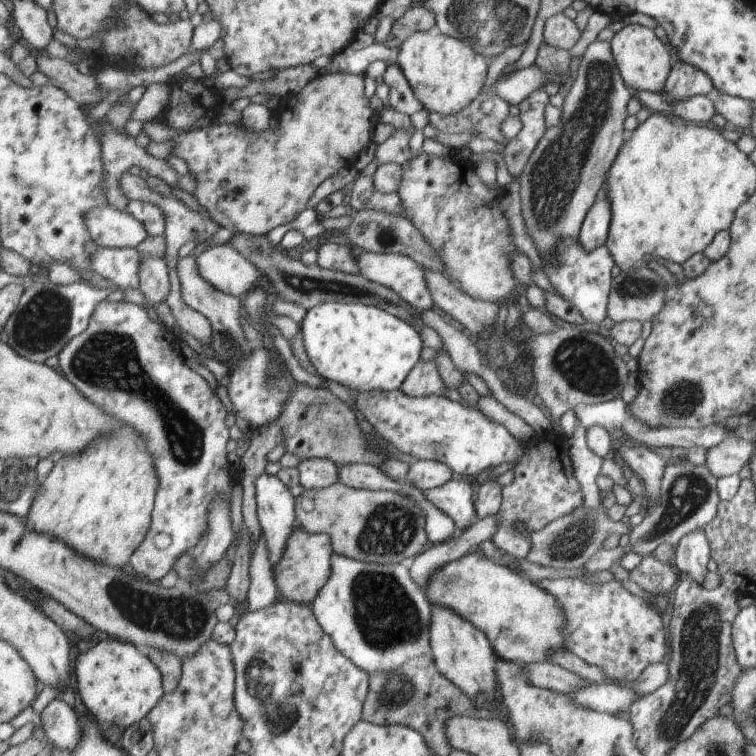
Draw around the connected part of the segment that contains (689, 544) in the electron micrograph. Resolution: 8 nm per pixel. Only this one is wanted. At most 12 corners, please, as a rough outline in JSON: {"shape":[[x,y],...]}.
{"shape":[[705,534],[675,546],[671,565],[701,586],[710,559]]}

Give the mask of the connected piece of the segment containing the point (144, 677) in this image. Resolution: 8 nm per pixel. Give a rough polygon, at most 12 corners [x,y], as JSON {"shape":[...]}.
{"shape":[[110,637],[75,662],[76,694],[101,724],[141,723],[164,676]]}

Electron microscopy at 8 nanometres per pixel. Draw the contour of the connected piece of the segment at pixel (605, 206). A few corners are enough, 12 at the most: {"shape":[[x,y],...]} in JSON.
{"shape":[[597,198],[588,210],[577,245],[604,245],[610,218],[609,200]]}

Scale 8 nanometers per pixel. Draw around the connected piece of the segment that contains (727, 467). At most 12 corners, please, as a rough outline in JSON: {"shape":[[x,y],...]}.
{"shape":[[729,436],[706,450],[704,466],[715,479],[737,475],[751,442]]}

